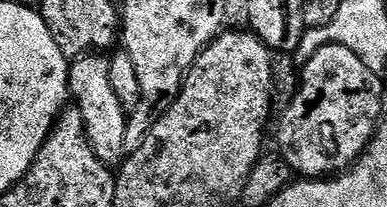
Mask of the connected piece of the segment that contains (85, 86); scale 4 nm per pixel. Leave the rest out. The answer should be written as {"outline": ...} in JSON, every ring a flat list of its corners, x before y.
{"outline":[[91,53,73,60,70,64,70,93,73,102,78,102,75,103,76,110,82,114,82,124,86,126,86,136,92,153,96,153,96,157,100,157,100,161,107,165,121,164,127,154,128,112,122,108,120,101,116,98,116,92,112,89,109,58]]}

